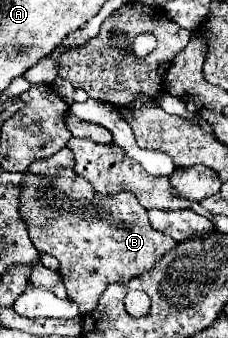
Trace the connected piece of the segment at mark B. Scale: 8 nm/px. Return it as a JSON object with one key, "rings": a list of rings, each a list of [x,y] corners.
{"rings":[[[22,175],[20,213],[28,225],[30,239],[40,253],[50,253],[60,261],[60,275],[68,297],[78,303],[80,315],[90,313],[110,283],[126,283],[158,265],[178,241],[152,229],[146,209],[134,193],[120,191],[102,195],[84,177],[42,181],[42,177]]]}

